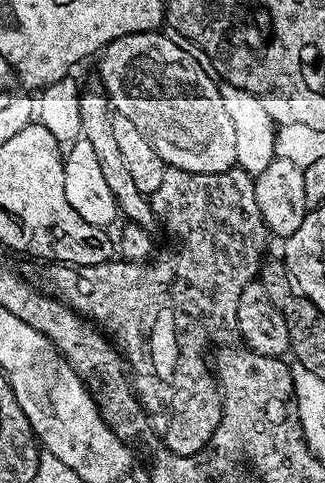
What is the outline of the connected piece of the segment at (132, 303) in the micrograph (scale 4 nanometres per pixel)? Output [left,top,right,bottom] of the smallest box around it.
[36,166,267,456]

